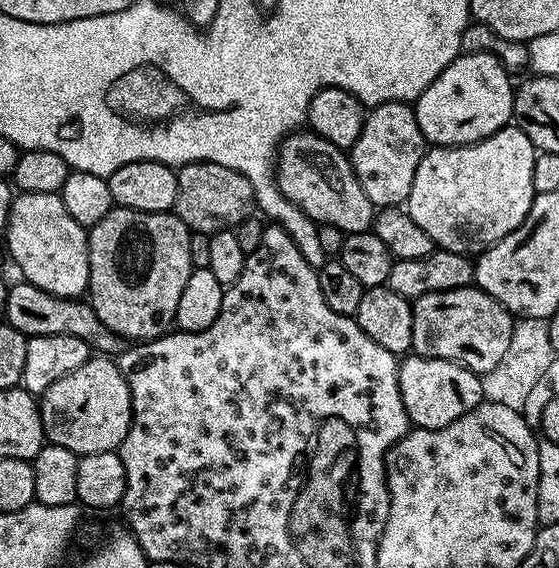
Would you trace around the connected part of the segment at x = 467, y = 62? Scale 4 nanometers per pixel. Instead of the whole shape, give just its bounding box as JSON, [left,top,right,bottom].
[414,53,514,147]

